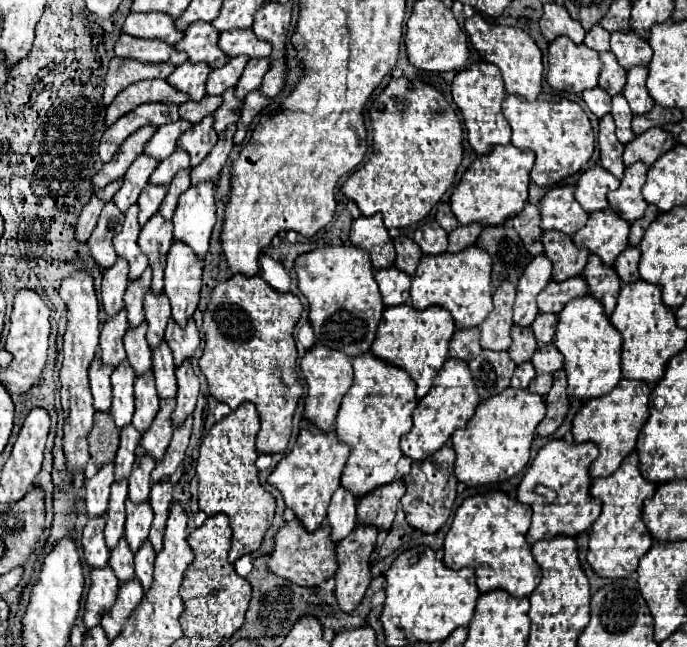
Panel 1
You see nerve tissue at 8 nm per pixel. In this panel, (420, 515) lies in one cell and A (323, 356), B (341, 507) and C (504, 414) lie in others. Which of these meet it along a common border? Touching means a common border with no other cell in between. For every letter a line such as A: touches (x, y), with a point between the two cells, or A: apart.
A: apart
B: apart
C: touches (454, 461)

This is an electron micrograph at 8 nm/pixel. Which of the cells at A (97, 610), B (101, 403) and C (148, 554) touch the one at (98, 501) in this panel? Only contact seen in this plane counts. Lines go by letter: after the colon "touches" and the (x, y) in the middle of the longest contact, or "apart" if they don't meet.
A: apart
B: apart
C: apart

